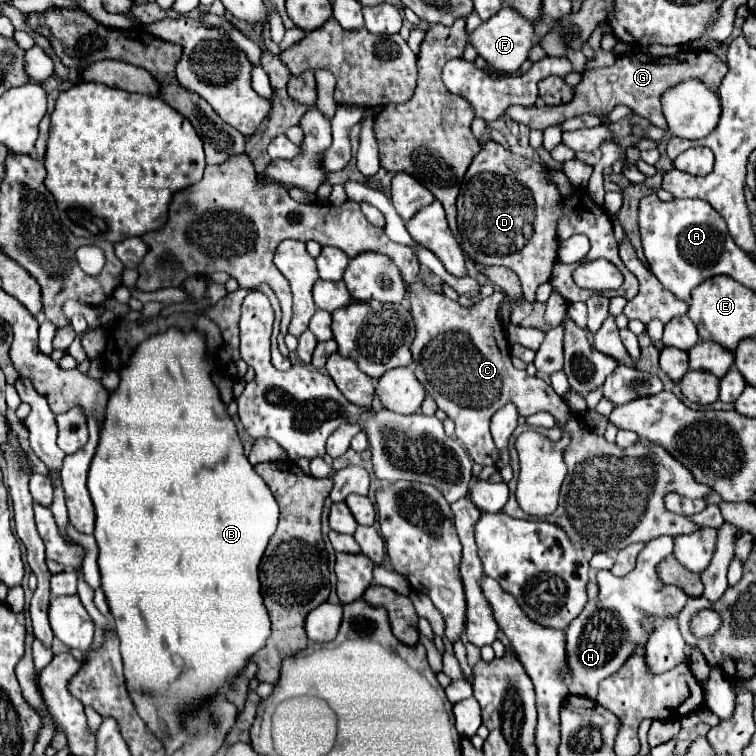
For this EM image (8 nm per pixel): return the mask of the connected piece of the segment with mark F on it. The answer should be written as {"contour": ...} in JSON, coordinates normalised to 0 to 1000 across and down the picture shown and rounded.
{"contour":[[[671,8],[620,45],[620,56],[626,58],[631,71],[644,82],[644,90],[657,93],[657,95],[671,95],[671,98],[684,95],[689,90],[689,85],[697,79],[697,71],[702,66],[702,53],[708,53],[708,56],[716,53],[716,48],[708,42],[705,32],[692,26],[692,21],[687,21],[684,16],[679,16]]]}

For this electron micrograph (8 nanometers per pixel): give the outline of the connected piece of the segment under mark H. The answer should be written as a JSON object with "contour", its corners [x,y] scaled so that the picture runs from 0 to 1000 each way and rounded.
{"contour":[[[872,709],[858,714],[843,738],[843,749],[827,765],[816,765],[808,754],[790,757],[792,788],[779,794],[771,804],[769,815],[761,817],[747,833],[747,865],[750,865],[750,889],[745,889],[745,899],[753,910],[753,918],[774,921],[787,926],[790,907],[798,897],[816,889],[829,873],[832,862],[840,860],[845,849],[856,847],[856,836],[848,831],[848,820],[856,815],[882,817],[896,815],[909,796],[909,788],[901,778],[880,772],[869,762],[869,746],[890,733],[890,712]]]}

